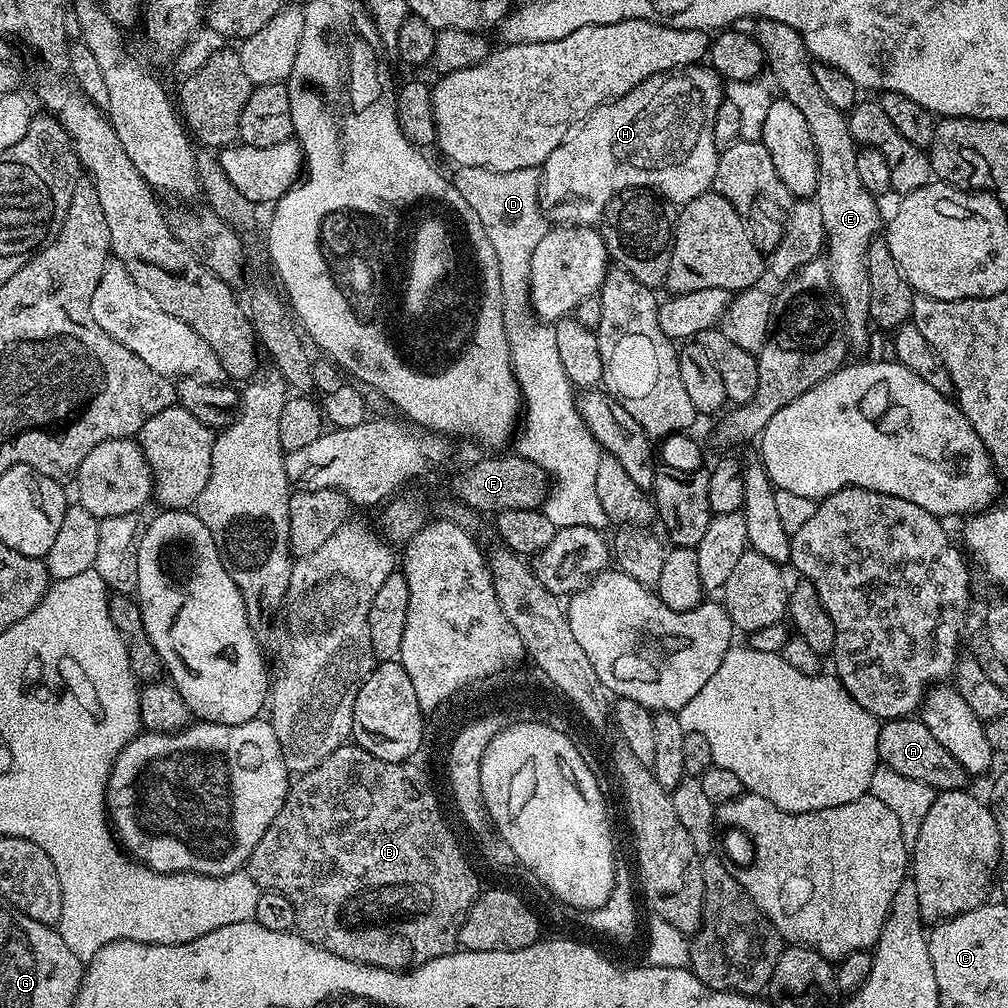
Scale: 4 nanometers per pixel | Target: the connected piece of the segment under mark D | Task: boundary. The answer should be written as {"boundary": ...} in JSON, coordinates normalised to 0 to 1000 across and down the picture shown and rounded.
{"boundary":[[[455,165],[451,170],[452,172],[447,172],[446,178],[451,183],[454,192],[462,196],[466,208],[474,212],[474,220],[478,220],[478,228],[482,228],[482,236],[486,236],[486,244],[490,244],[490,252],[494,256],[494,276],[498,276],[500,322],[506,359],[508,370],[516,384],[518,398],[518,416],[510,433],[511,451],[533,460],[546,477],[538,506],[542,514],[550,518],[552,524],[585,522],[596,526],[602,525],[605,517],[601,514],[601,506],[597,506],[597,498],[593,498],[593,486],[590,483],[593,475],[593,454],[597,450],[595,439],[589,435],[589,431],[585,431],[581,419],[577,419],[575,408],[571,406],[573,395],[565,375],[562,375],[562,367],[558,367],[552,326],[547,320],[532,316],[524,297],[526,256],[530,256],[534,240],[538,240],[538,236],[546,229],[545,222],[540,220],[541,211],[536,204],[536,172],[531,167],[491,171],[488,167],[478,165]]]}

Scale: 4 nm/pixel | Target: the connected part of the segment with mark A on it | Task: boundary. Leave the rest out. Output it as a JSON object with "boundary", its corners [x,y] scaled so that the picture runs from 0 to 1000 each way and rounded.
{"boundary":[[[912,712],[876,715],[871,728],[871,748],[876,761],[895,768],[895,772],[907,772],[907,776],[915,776],[930,786],[955,783],[959,779],[956,777],[962,774],[954,756],[950,756],[950,752],[946,752],[946,748],[919,724],[917,715]]]}

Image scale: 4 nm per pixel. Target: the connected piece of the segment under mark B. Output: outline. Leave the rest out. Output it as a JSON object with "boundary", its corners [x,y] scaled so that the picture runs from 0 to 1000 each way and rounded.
{"boundary":[[[342,736],[338,742],[331,744],[312,764],[301,767],[298,774],[289,779],[280,796],[280,804],[272,808],[272,815],[264,819],[264,827],[256,834],[256,839],[248,847],[244,864],[248,871],[260,883],[284,887],[288,899],[292,899],[294,921],[297,928],[316,940],[327,942],[344,952],[356,956],[366,956],[376,960],[404,962],[416,960],[431,950],[438,950],[453,939],[452,928],[460,909],[478,884],[478,879],[468,873],[468,865],[464,865],[464,857],[456,853],[456,845],[452,845],[452,837],[444,833],[444,825],[440,825],[440,817],[437,817],[437,810],[433,810],[433,798],[429,798],[429,790],[425,790],[425,782],[421,782],[421,774],[417,774],[417,766],[409,766],[409,762],[395,762],[395,756],[383,756],[379,752],[371,752],[362,742],[352,736]]]}

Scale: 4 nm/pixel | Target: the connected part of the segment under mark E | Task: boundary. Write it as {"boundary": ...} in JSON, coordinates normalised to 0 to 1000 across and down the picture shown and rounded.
{"boundary":[[[751,19],[749,38],[756,46],[761,70],[766,70],[772,91],[774,86],[773,94],[788,101],[800,116],[800,125],[804,125],[804,137],[808,137],[808,149],[812,153],[812,185],[808,197],[812,208],[815,208],[821,277],[825,279],[830,298],[837,305],[842,342],[846,346],[857,345],[861,341],[863,326],[863,272],[859,268],[859,252],[863,240],[870,237],[872,230],[869,229],[875,226],[870,195],[865,194],[851,178],[851,144],[843,133],[841,116],[815,94],[812,81],[808,81],[808,61],[794,32],[776,22]]]}

